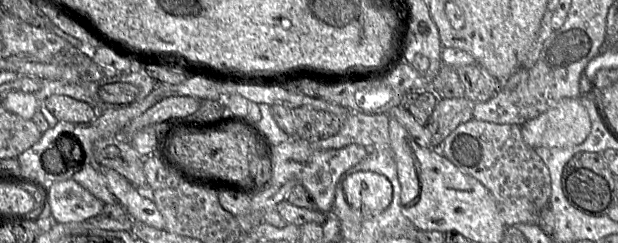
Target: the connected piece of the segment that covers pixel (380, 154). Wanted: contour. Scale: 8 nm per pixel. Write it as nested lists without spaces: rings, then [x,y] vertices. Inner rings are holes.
[[[371,148],[365,159],[345,172],[372,171],[386,176],[392,184],[393,196],[401,196],[401,185],[391,148]]]

